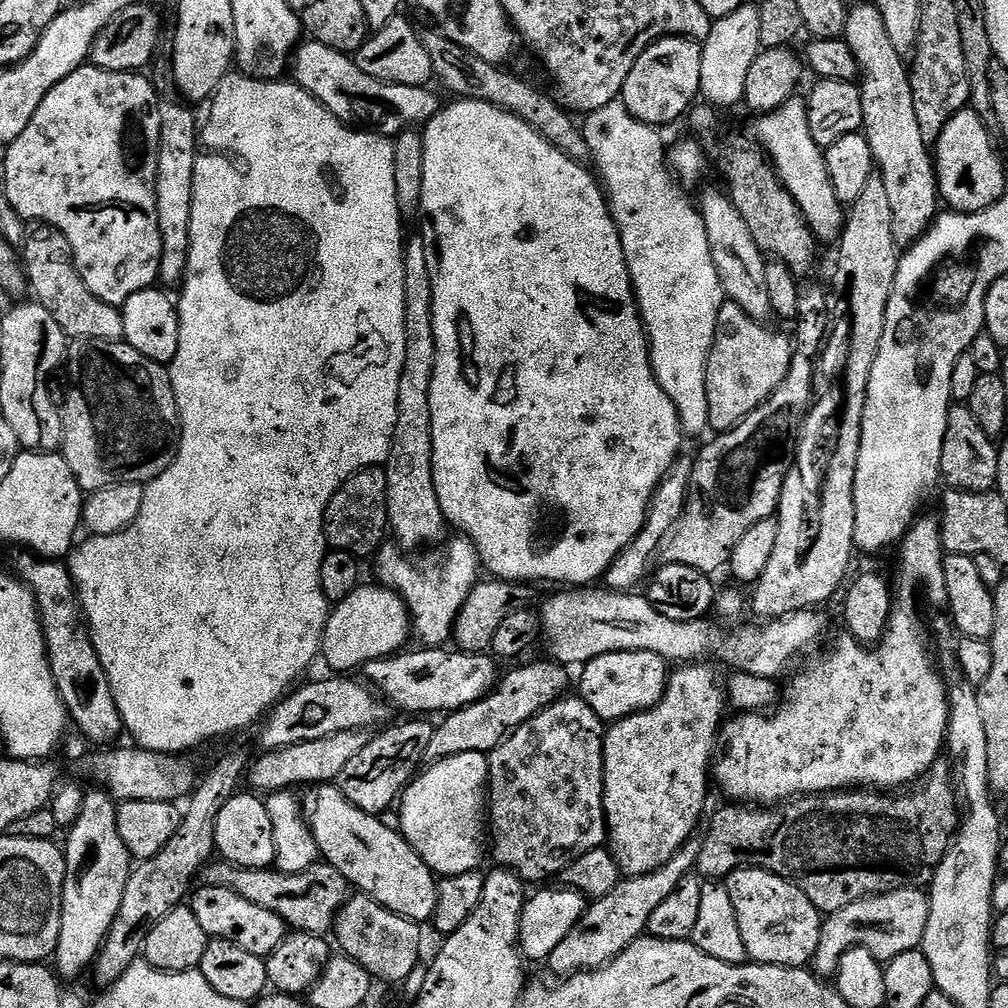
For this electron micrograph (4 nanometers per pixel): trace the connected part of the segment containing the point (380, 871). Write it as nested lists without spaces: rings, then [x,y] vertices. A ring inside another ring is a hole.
[[[335,783],[317,784],[305,792],[308,793],[302,796],[304,819],[312,827],[323,863],[334,866],[334,870],[338,870],[338,874],[342,874],[342,878],[346,878],[353,889],[378,902],[386,910],[407,920],[413,920],[418,925],[427,925],[438,906],[438,877],[412,849],[404,833],[393,825],[392,829],[390,825],[383,824],[379,815],[358,810],[358,806],[349,802],[346,794],[342,794]]]

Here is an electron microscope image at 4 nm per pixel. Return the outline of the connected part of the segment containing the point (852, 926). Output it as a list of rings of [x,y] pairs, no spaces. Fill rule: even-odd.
[[[899,888],[850,902],[850,906],[842,906],[842,910],[831,913],[821,923],[818,950],[810,965],[811,971],[821,978],[835,977],[842,954],[851,948],[870,950],[870,954],[881,962],[898,958],[898,954],[906,954],[906,950],[923,945],[929,918],[930,902],[927,891],[922,888]]]

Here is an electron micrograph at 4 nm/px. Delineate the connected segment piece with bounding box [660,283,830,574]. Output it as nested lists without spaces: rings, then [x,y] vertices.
[[[804,284],[798,294],[798,314],[794,321],[794,351],[790,370],[782,382],[782,386],[762,406],[758,406],[750,415],[741,420],[729,432],[713,435],[712,441],[696,456],[688,478],[688,501],[684,503],[684,513],[678,522],[666,534],[660,544],[660,552],[664,564],[685,564],[699,572],[716,574],[716,571],[727,569],[730,558],[734,554],[734,546],[745,536],[746,530],[754,526],[754,522],[771,520],[775,517],[782,498],[782,486],[788,477],[788,471],[797,459],[796,435],[804,428],[804,419],[814,404],[814,388],[812,379],[816,372],[812,369],[812,359],[820,352],[824,344],[824,335],[830,325],[830,296],[816,284]]]

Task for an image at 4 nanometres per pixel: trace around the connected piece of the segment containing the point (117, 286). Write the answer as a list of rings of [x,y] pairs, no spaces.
[[[85,66],[74,70],[70,78],[62,78],[42,98],[30,126],[6,148],[5,192],[10,205],[23,221],[43,222],[66,234],[82,282],[107,304],[123,306],[130,294],[153,287],[160,278],[156,175],[161,103],[155,86],[140,72],[107,72]]]

